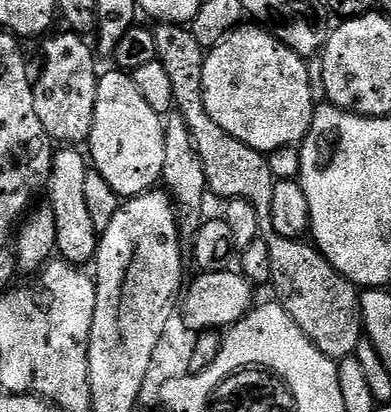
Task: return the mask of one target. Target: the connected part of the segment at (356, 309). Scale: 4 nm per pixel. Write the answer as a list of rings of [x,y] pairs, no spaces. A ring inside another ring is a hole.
[[[155,23],[152,28],[156,38],[156,54],[158,60],[164,66],[164,71],[170,75],[172,81],[172,98],[177,115],[184,118],[188,130],[192,134],[192,142],[196,154],[200,154],[207,189],[220,200],[237,199],[252,202],[256,208],[256,214],[260,219],[259,239],[262,239],[268,246],[268,258],[272,261],[272,274],[270,284],[276,295],[277,303],[282,305],[283,310],[304,330],[304,334],[314,343],[316,350],[323,352],[329,360],[341,362],[344,358],[355,355],[357,346],[364,339],[364,329],[362,327],[362,298],[360,290],[348,278],[344,278],[338,271],[331,266],[328,258],[324,258],[322,253],[314,247],[313,243],[305,239],[289,240],[280,234],[276,234],[276,228],[272,223],[272,201],[275,189],[276,177],[269,166],[268,157],[263,153],[257,152],[252,146],[232,138],[228,130],[221,126],[216,126],[212,122],[212,114],[204,106],[204,62],[206,52],[196,42],[196,38],[190,33],[189,27],[181,24],[159,24]]]

